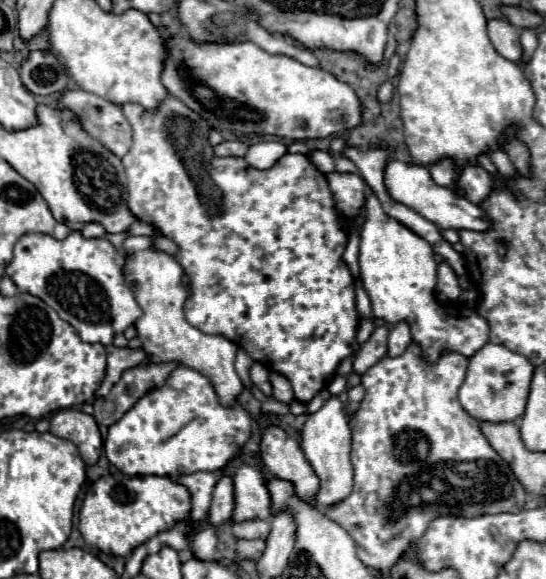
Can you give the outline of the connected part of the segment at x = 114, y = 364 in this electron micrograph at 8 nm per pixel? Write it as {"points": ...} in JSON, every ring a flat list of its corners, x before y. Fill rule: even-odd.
{"points":[[107,345,105,351,107,351,107,369,105,369,105,379,97,389,97,397,105,397,105,393,109,393,109,389,119,381,125,369,149,361,143,349,127,349,127,347,119,349,115,345]]}

